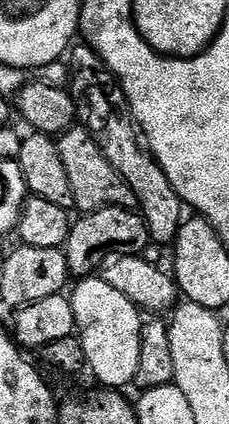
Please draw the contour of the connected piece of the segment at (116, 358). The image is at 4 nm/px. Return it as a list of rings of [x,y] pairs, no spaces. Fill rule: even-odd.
[[[83,278],[78,281],[73,295],[75,323],[81,329],[87,368],[95,371],[102,387],[123,390],[134,381],[137,362],[141,354],[143,320],[140,309],[135,307],[121,290],[113,290],[102,278]]]

